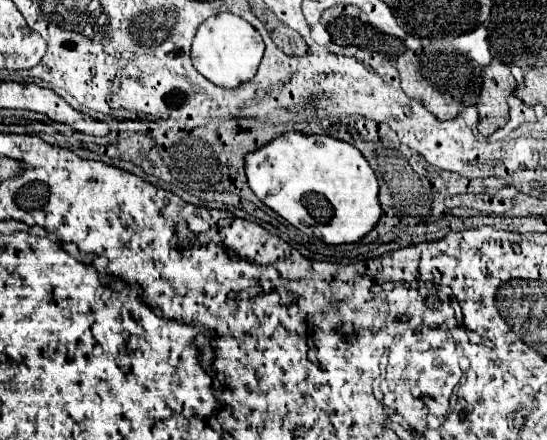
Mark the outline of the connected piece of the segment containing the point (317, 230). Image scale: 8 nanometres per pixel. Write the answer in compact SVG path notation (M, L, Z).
M279 134L271 142L245 154L245 174L249 180L249 188L265 206L273 208L279 216L283 216L289 224L297 228L313 228L313 234L327 244L345 244L361 240L381 216L381 206L377 200L379 184L363 154L349 142L325 134Z

